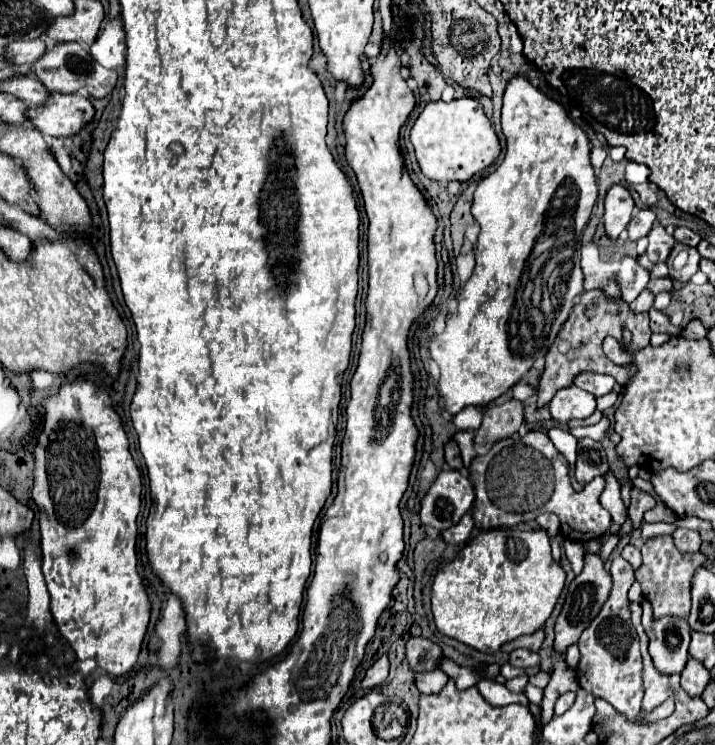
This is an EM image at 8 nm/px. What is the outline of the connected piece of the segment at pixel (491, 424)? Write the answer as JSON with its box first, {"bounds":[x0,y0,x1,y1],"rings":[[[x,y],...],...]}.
{"bounds":[476,401,524,445],"rings":[[[506,401],[502,405],[490,405],[484,413],[484,421],[476,431],[476,445],[496,443],[514,435],[524,423],[524,405],[520,401]]]}

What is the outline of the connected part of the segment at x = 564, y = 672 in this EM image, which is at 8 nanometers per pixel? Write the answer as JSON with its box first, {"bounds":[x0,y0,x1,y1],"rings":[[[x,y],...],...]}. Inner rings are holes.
{"bounds":[542,653,578,723],"rings":[[[552,653],[552,677],[550,683],[544,687],[544,699],[542,699],[542,723],[548,723],[554,717],[554,703],[556,699],[566,693],[578,689],[576,673],[566,665],[564,655]]]}

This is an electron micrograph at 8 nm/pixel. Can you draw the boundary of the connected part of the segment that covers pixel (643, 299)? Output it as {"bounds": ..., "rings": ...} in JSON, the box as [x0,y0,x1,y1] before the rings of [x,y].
{"bounds":[630,289,654,313],"rings":[[[644,289],[644,291],[630,303],[630,309],[632,309],[634,313],[644,313],[644,311],[648,311],[648,309],[652,307],[652,301],[654,301],[654,295]]]}

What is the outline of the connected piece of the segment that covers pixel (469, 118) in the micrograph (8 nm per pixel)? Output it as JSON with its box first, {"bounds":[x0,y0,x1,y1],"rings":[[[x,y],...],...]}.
{"bounds":[410,97,500,181],"rings":[[[472,97],[452,99],[450,103],[428,103],[410,129],[410,143],[414,145],[420,171],[434,181],[468,181],[474,173],[492,165],[500,155],[494,127],[484,115],[480,101]]]}

